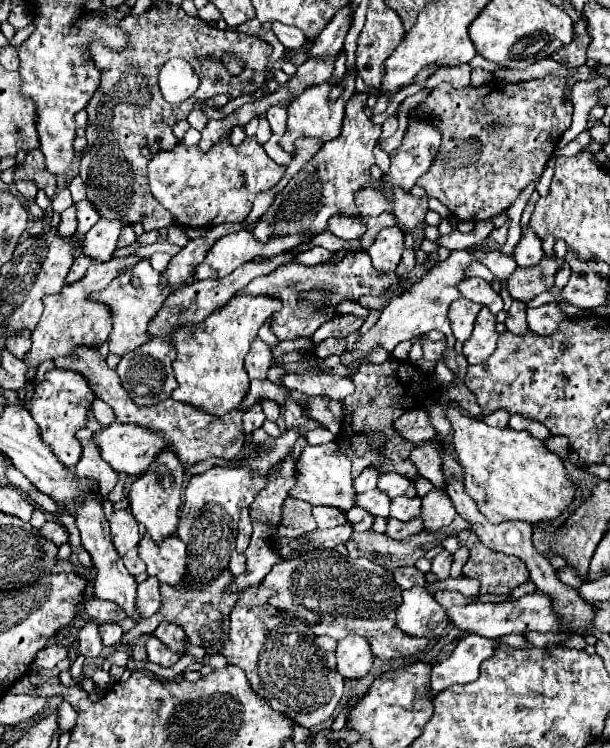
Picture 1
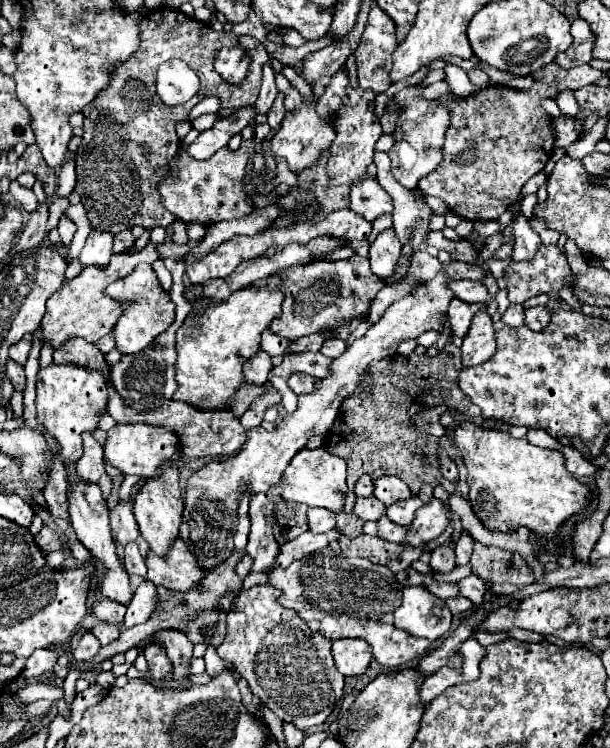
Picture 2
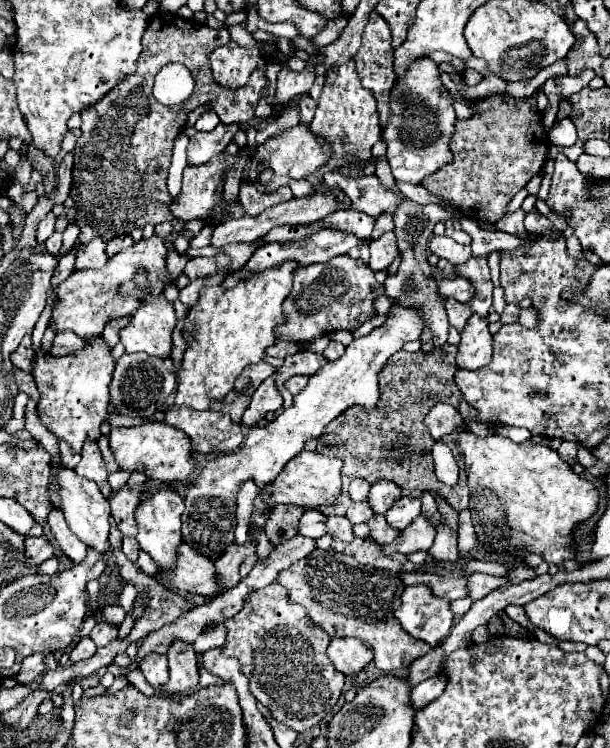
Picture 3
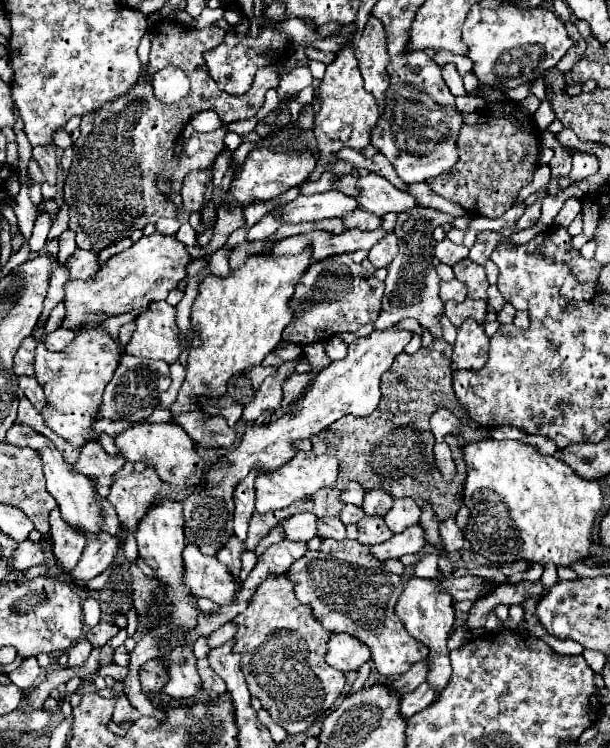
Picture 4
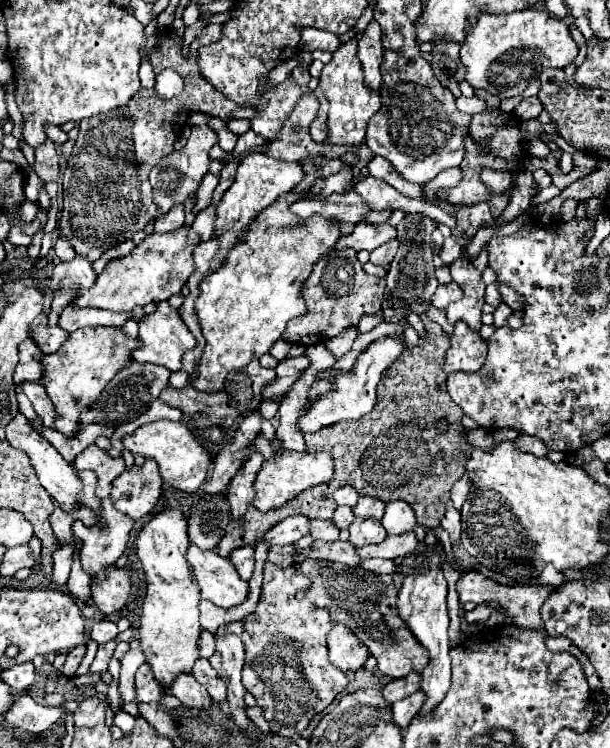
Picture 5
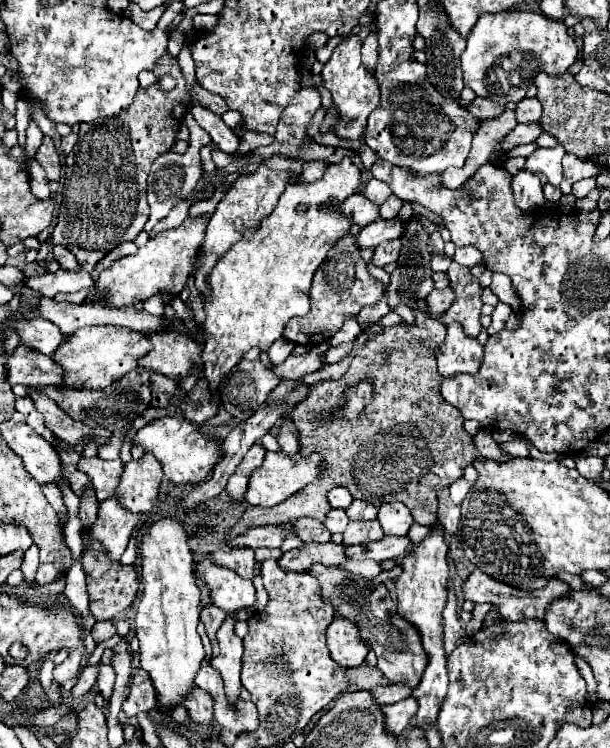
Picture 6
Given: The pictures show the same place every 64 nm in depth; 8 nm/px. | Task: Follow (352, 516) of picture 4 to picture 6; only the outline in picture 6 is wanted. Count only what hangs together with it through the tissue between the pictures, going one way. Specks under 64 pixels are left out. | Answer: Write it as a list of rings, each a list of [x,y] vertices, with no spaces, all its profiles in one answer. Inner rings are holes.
[[[330,510],[328,512],[328,518],[324,518],[326,528],[330,532],[344,532],[346,526],[348,526],[348,518],[346,518],[346,512],[344,510]]]

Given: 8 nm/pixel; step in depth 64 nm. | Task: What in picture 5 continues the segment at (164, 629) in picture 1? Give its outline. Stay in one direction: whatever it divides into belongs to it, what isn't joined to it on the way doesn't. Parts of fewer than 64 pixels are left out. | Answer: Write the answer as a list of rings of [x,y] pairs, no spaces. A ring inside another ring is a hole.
[[[178,676],[170,692],[184,706],[194,708],[194,710],[208,710],[212,706],[212,700],[210,700],[206,688],[202,684],[198,684],[194,676]]]

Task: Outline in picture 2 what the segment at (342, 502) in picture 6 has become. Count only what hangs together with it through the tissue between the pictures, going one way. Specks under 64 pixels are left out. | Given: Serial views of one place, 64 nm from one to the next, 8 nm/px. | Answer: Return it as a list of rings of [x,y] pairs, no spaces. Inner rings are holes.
[[[360,476],[356,480],[354,494],[356,494],[356,498],[360,498],[360,496],[372,496],[372,478],[370,476]]]

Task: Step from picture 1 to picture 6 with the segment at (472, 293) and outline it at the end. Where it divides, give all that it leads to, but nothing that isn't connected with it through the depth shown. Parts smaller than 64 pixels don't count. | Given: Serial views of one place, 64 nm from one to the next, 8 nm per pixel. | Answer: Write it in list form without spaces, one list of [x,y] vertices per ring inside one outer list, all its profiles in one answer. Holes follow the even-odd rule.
[[[450,288],[444,290],[432,290],[426,304],[428,304],[428,316],[430,318],[440,318],[452,304],[454,300],[454,292]]]

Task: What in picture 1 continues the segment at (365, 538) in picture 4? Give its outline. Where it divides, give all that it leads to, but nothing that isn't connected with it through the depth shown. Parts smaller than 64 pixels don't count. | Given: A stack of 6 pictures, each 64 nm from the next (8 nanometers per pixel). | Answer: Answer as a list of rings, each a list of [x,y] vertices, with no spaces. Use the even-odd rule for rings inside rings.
[[[388,518],[386,522],[386,534],[394,540],[404,540],[416,532],[422,530],[422,520],[420,518],[414,518],[410,522],[400,522],[400,520],[394,520],[394,518]]]

